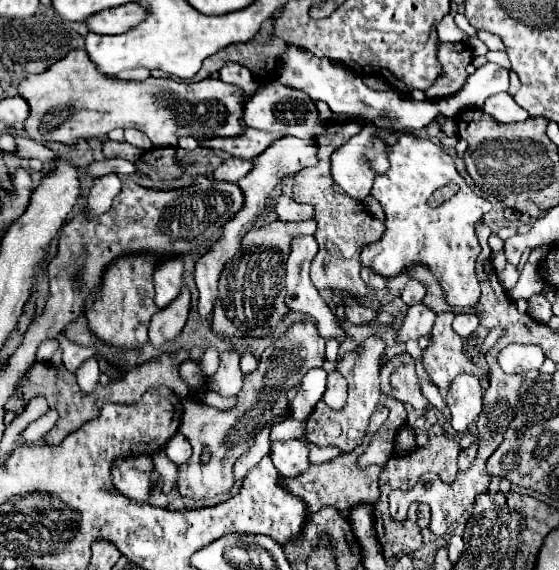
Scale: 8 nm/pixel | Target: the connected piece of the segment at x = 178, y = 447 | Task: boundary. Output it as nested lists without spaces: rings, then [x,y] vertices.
[[[177,432],[165,444],[165,452],[167,452],[167,456],[169,456],[171,462],[175,462],[177,466],[181,466],[183,462],[187,462],[191,458],[191,444],[189,444],[189,440],[181,432]]]

